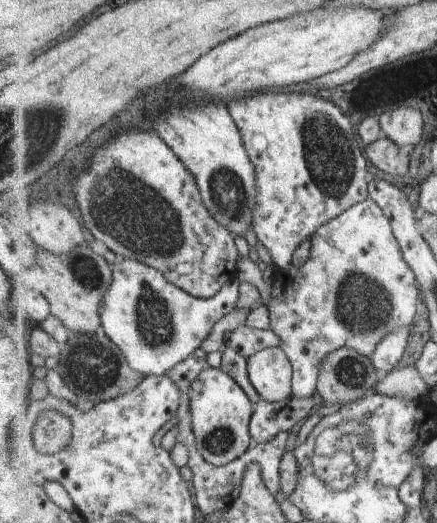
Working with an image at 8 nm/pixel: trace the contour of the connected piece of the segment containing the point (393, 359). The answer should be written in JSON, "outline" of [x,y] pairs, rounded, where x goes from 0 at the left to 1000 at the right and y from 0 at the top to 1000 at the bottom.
{"outline":[[[913,627],[911,633],[895,635],[892,642],[879,644],[858,675],[844,679],[860,707],[870,715],[897,711],[908,706],[920,688],[922,675],[936,660],[936,627]]]}

